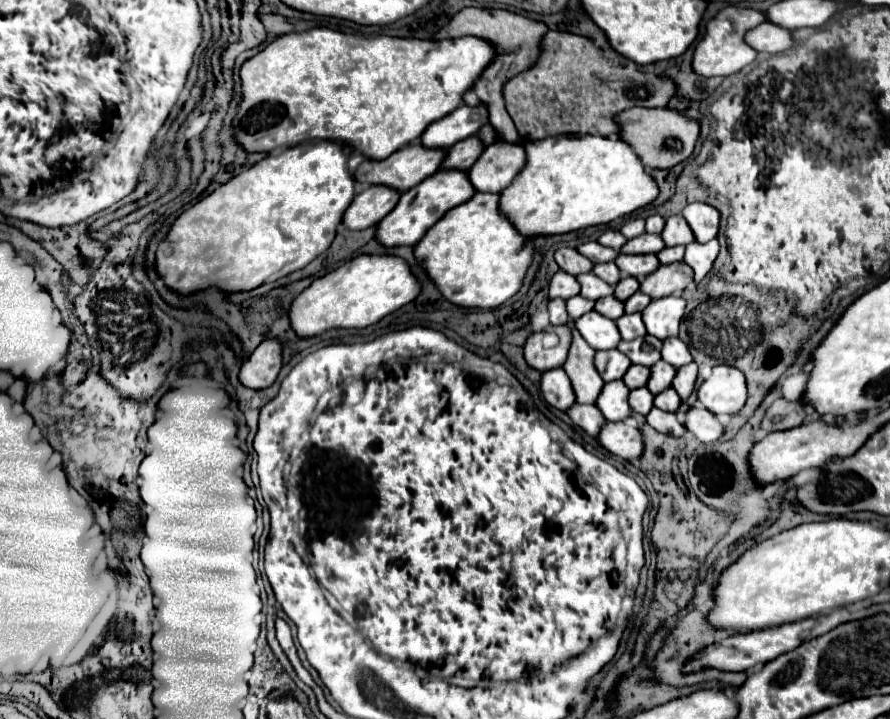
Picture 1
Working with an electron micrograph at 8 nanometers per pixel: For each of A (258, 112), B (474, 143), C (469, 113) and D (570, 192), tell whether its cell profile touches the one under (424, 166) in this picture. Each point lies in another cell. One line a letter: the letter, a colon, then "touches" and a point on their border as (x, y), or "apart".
A: touches (393, 151)
B: touches (444, 158)
C: touches (432, 146)
D: apart

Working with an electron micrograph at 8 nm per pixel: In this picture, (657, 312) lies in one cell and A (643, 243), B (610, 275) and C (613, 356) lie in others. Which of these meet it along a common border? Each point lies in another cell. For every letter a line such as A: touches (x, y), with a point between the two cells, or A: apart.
A: apart
B: apart
C: apart

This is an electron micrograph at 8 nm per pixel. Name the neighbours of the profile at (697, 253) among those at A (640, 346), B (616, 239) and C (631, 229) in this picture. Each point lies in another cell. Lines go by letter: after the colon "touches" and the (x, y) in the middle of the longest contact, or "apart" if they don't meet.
A: apart
B: apart
C: apart

